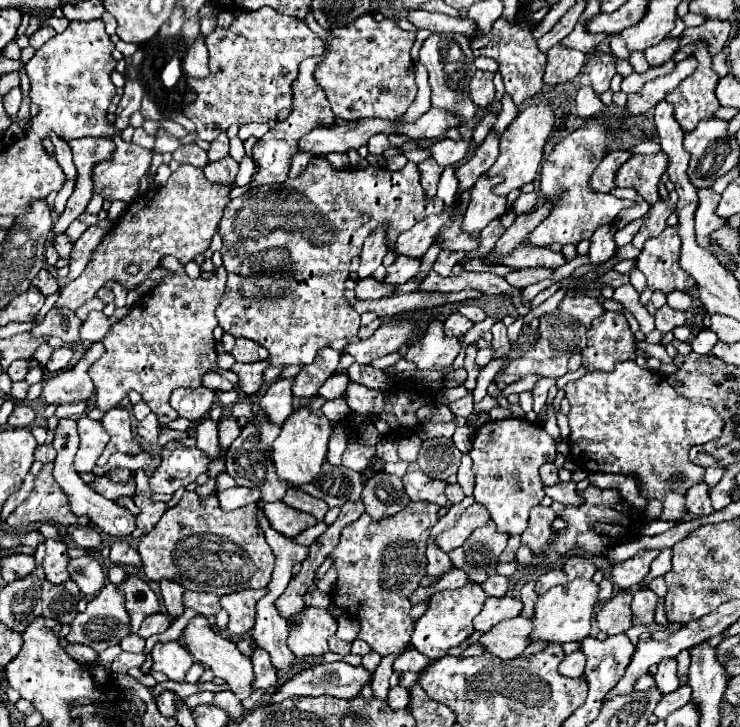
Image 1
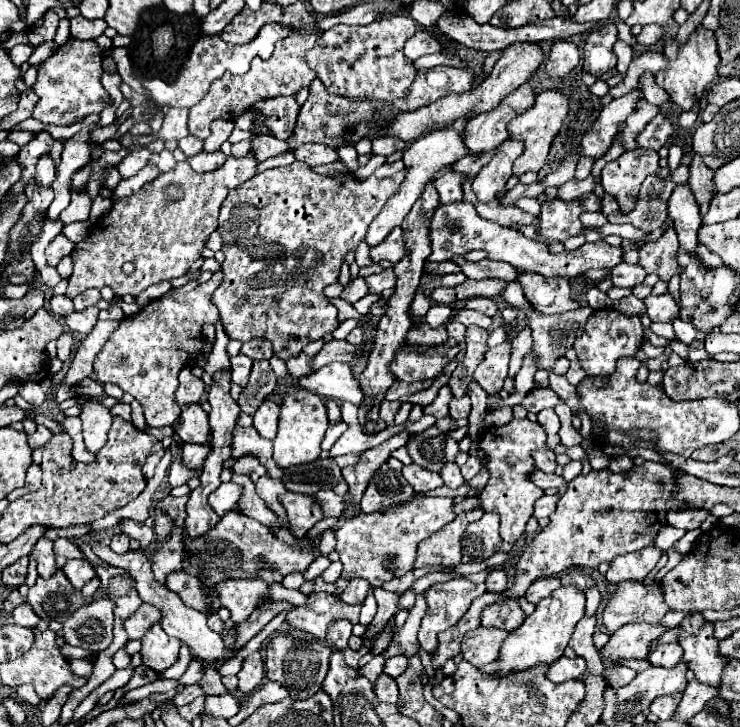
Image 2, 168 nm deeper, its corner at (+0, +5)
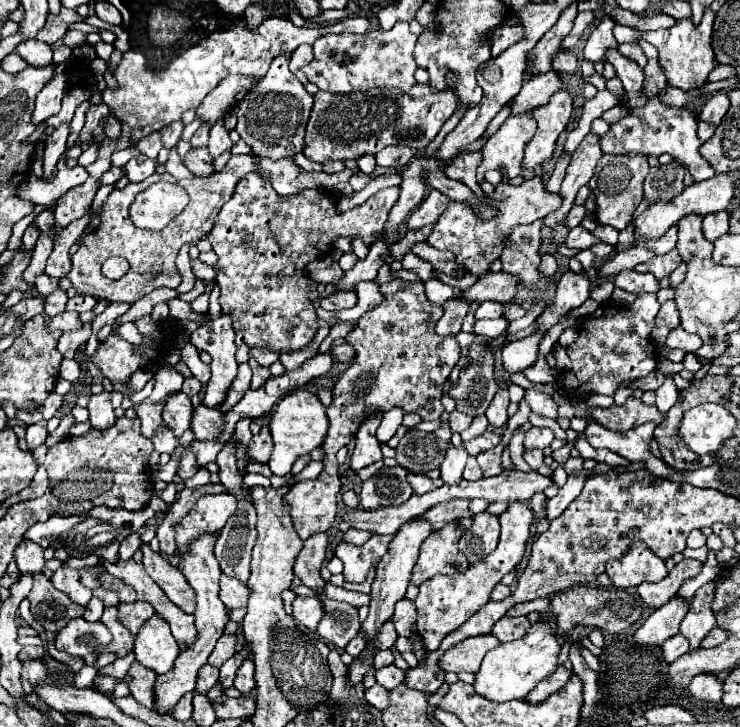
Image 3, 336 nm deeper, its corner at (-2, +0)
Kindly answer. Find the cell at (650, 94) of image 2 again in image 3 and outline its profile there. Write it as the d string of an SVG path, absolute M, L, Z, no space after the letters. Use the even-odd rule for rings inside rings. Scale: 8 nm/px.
M618 48L606 50L606 62L610 62L614 66L616 78L620 78L626 92L642 92L642 88L644 88L644 72L636 62L622 56L618 52Z

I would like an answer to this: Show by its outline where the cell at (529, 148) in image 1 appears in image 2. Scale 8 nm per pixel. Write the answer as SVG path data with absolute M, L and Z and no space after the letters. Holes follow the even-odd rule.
M544 91L536 95L536 101L530 109L526 109L524 113L520 113L518 117L514 117L508 123L508 137L524 143L524 153L514 161L514 169L512 169L514 177L524 175L526 171L540 171L544 167L550 143L556 137L556 133L560 131L566 119L566 113L568 113L568 99L558 91Z

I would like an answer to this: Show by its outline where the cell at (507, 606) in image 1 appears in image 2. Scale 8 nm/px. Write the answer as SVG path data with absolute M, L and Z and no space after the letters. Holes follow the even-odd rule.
M504 597L482 611L482 625L484 627L500 627L506 631L512 631L522 625L524 611L520 609L518 601L514 597Z

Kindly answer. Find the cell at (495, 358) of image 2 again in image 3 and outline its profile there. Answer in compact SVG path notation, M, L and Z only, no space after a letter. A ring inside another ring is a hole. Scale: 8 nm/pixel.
M502 380L490 408L486 410L486 418L494 428L506 426L506 422L508 422L508 414L506 414L508 404L510 404L510 400L508 400L508 384Z

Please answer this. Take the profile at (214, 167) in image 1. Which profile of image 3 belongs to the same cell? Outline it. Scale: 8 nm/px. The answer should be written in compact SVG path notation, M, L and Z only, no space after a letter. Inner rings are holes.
M190 148L190 152L184 156L184 166L194 176L210 176L212 174L212 158L206 148Z

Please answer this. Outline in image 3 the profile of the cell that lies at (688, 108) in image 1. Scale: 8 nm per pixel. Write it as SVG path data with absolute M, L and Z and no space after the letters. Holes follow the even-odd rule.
M706 8L700 24L694 24L692 18L682 18L672 28L643 33L636 29L616 24L613 33L618 44L638 43L639 40L646 40L652 46L656 46L658 52L660 52L660 68L664 70L668 84L676 86L680 90L694 90L694 88L700 88L706 82L708 74L716 66L714 50L710 46L714 18L716 18L716 14L710 8Z

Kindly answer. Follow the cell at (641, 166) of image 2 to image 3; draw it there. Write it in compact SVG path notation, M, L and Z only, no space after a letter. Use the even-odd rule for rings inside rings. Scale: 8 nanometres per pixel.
M604 154L598 160L594 176L588 182L588 186L596 198L594 218L598 224L608 224L620 232L632 222L634 210L638 208L638 204L644 198L642 184L648 174L648 168L650 168L648 160L642 154Z

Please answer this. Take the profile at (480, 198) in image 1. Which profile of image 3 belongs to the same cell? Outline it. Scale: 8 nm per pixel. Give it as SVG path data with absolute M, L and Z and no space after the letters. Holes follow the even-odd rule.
M532 112L524 114L512 114L506 118L506 122L500 126L496 134L488 138L488 142L482 148L482 162L478 166L478 182L484 180L484 172L498 166L506 168L508 178L524 176L526 172L522 168L524 158L524 146L534 136L536 122L532 118Z

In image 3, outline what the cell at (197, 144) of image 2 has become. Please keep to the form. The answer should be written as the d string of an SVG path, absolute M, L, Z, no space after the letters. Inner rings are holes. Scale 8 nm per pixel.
M202 124L196 134L192 136L192 146L206 146L208 144L208 132L210 132L210 124Z

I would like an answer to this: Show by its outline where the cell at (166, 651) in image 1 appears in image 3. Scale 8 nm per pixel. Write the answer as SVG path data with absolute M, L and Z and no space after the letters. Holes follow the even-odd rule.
M154 614L140 626L134 654L142 666L154 670L156 674L166 674L174 666L180 648L170 632L168 622L162 616Z

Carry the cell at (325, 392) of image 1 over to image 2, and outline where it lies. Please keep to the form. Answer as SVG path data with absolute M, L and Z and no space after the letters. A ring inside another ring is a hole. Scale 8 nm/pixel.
M328 398L325 405L327 408L327 414L328 414L328 419L329 419L330 424L335 425L342 422L340 408L337 405L337 403L335 403L333 399Z

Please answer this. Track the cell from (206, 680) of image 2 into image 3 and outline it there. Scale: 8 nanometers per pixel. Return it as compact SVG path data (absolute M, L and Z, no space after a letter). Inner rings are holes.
M202 666L198 672L198 680L196 680L196 692L208 692L214 684L218 682L218 668L216 666Z

